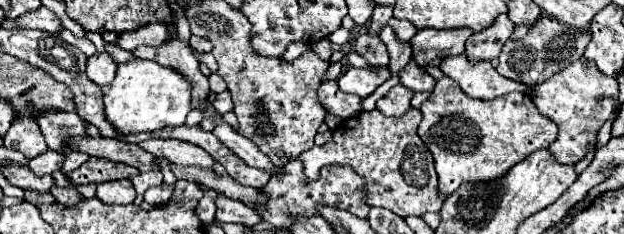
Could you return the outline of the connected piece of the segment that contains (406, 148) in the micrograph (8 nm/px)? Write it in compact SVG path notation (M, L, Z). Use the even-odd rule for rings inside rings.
M411 108L407 114L397 118L387 118L379 110L361 112L349 120L343 120L333 130L333 140L323 146L313 146L311 150L297 156L303 164L307 178L317 180L323 166L351 166L359 176L365 178L367 206L383 206L393 214L423 216L425 212L439 212L443 196L437 190L437 172L433 156L417 136L417 126L421 122L421 112Z

